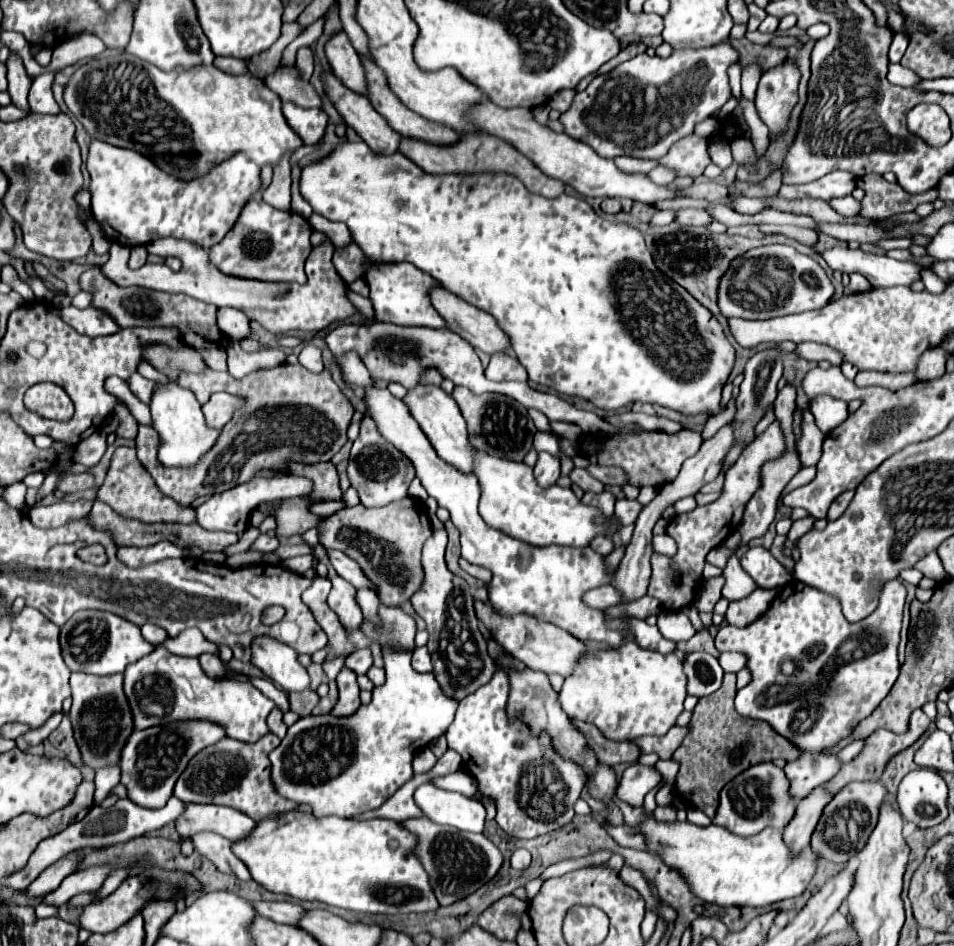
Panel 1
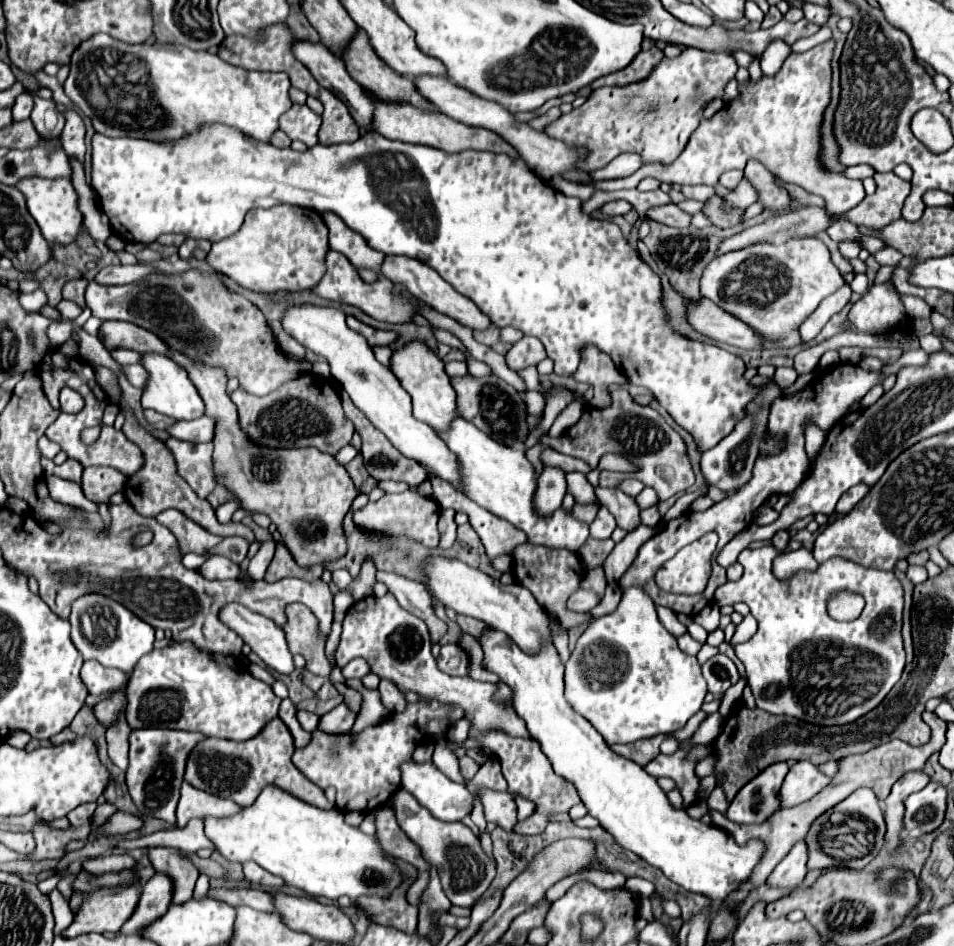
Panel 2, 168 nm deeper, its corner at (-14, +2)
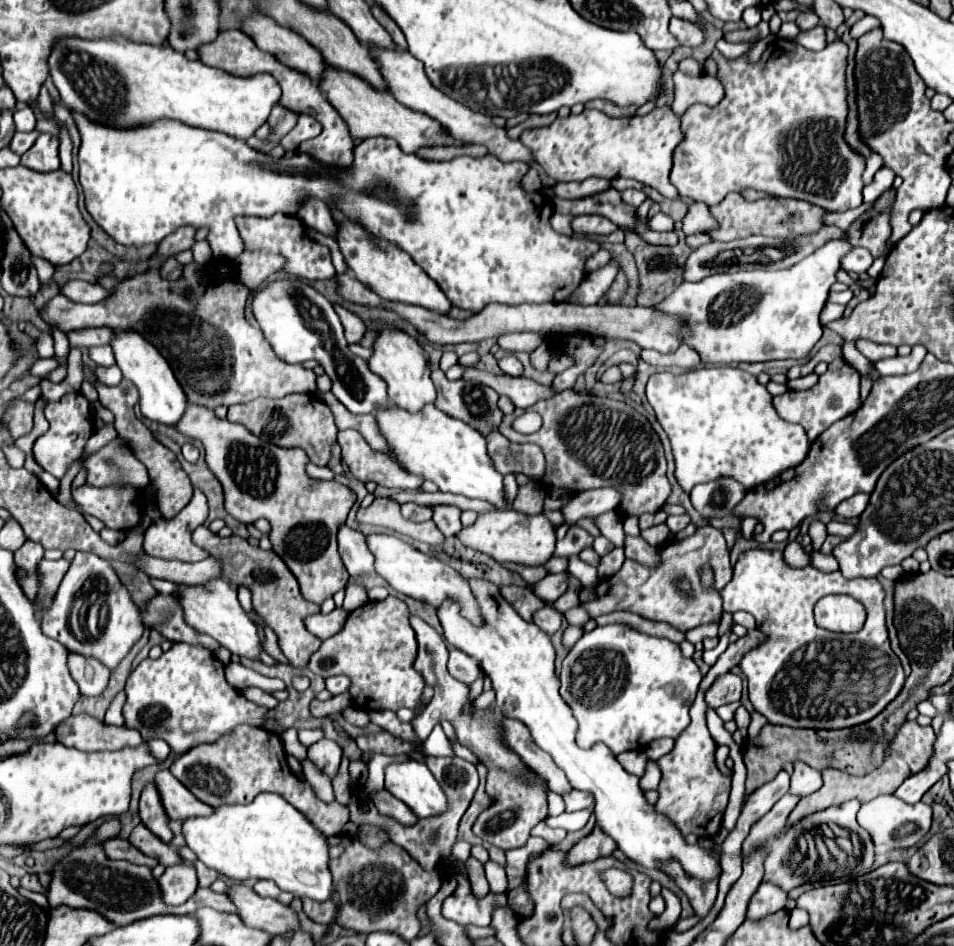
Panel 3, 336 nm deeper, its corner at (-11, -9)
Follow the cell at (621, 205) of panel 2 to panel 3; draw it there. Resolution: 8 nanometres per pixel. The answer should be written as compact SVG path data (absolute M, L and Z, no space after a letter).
M580 215L570 221L572 231L578 235L608 235L618 229L612 221L600 217L600 215Z

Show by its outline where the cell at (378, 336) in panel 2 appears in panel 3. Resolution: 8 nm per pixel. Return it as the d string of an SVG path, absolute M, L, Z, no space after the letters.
M334 303L334 309L340 315L340 321L344 323L344 337L348 339L348 343L358 343L364 337L364 331L366 331L364 321L356 313L348 311L346 307L342 307L338 303Z

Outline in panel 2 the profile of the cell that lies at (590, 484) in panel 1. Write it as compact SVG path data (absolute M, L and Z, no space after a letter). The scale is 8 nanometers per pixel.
M601 486L595 488L595 494L601 500L601 504L607 506L609 512L615 516L617 526L625 528L627 532L639 526L639 506L635 498L627 496L619 488L601 488Z

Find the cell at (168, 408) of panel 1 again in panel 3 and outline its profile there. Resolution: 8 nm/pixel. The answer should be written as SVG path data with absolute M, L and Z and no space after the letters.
M114 329L110 347L114 349L114 359L122 371L122 377L130 379L138 387L144 417L160 423L178 423L186 411L186 395L168 367L168 361L156 351L156 347L152 347L152 343L148 343L144 337L136 335L136 331L128 329Z

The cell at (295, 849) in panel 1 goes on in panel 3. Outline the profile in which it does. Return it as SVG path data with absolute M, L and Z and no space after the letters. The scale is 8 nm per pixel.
M260 793L252 803L216 807L208 817L186 819L182 835L196 857L220 875L236 881L272 879L280 889L314 901L326 901L332 895L326 837L280 795Z

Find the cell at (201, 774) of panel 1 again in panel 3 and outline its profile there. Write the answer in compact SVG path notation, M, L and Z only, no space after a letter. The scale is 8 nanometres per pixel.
M236 727L228 739L218 739L216 743L194 747L180 755L172 765L170 773L202 803L210 807L234 805L234 803L250 803L258 793L278 793L292 807L296 807L314 827L330 837L338 835L342 827L348 823L348 807L340 803L324 803L320 801L308 783L302 783L288 767L286 753L276 733L270 733L262 727Z

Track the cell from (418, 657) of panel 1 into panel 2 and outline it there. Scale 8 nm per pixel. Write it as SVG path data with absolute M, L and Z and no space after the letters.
M445 644L445 646L441 646L437 666L439 666L439 670L443 670L445 674L451 674L451 676L467 676L469 656L457 644Z

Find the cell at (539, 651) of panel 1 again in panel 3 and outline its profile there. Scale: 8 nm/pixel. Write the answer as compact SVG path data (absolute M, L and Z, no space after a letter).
M372 533L372 535L366 535L366 543L368 543L368 551L372 551L372 555L374 555L376 573L380 577L384 577L398 593L404 593L408 597L424 601L436 609L442 605L444 599L454 599L456 603L460 603L464 617L472 619L472 623L476 623L476 625L484 623L478 603L468 587L468 581L458 571L454 571L450 565L440 563L434 557L428 557L426 553L414 549L412 545L404 543L402 539L398 539L394 535Z

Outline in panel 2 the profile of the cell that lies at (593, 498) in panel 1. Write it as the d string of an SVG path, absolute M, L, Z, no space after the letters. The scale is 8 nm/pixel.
M599 506L599 512L591 524L591 536L593 538L609 538L611 532L615 530L615 518L611 512L607 512L607 506Z

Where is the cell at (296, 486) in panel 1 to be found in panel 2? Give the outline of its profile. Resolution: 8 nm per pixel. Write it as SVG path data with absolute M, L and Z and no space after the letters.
M233 498L233 500L225 502L225 504L221 504L221 506L217 508L217 520L223 522L223 524L231 522L233 514L235 514L239 508L241 508L241 500L239 500L239 498Z

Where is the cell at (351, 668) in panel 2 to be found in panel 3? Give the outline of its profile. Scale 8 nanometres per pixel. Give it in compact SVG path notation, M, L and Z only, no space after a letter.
M344 675L326 677L326 691L330 691L332 695L340 695L346 689L348 689L348 677L344 677Z

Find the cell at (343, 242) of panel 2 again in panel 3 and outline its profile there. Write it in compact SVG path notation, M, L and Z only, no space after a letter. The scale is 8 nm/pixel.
M308 199L308 203L304 203L304 207L300 207L298 219L306 227L312 227L324 235L336 237L336 223L332 219L332 213L326 207L326 203L320 203L320 199Z

